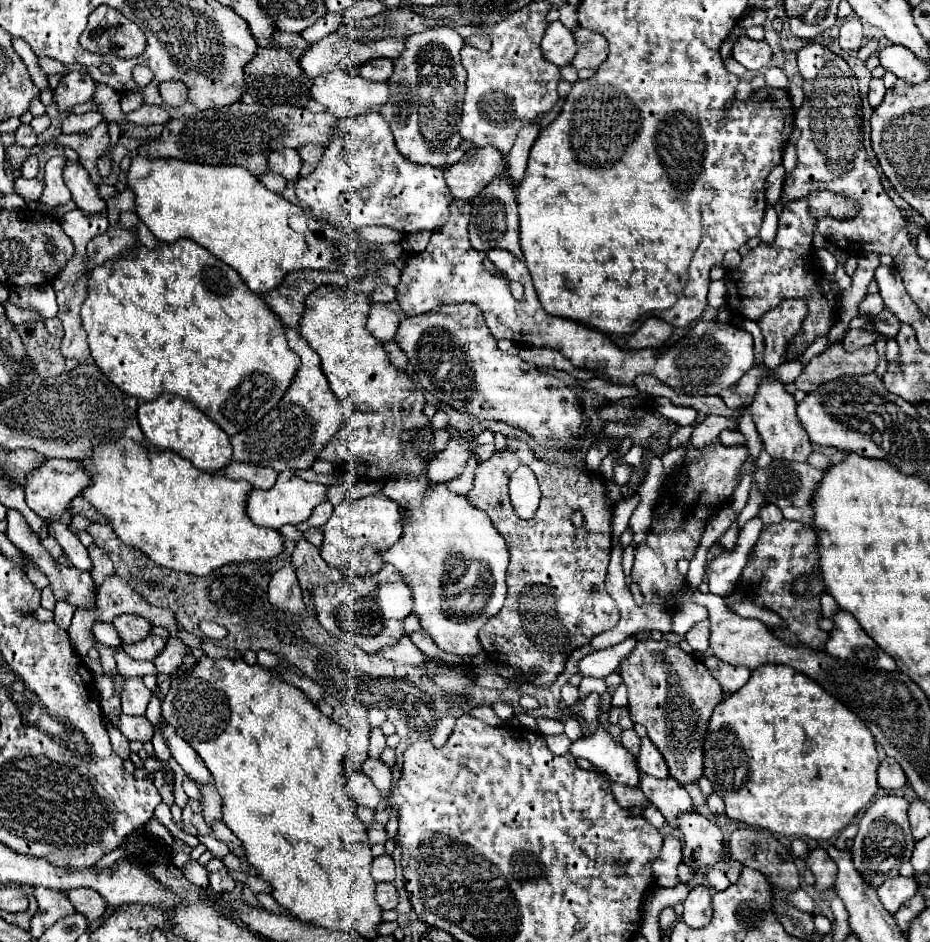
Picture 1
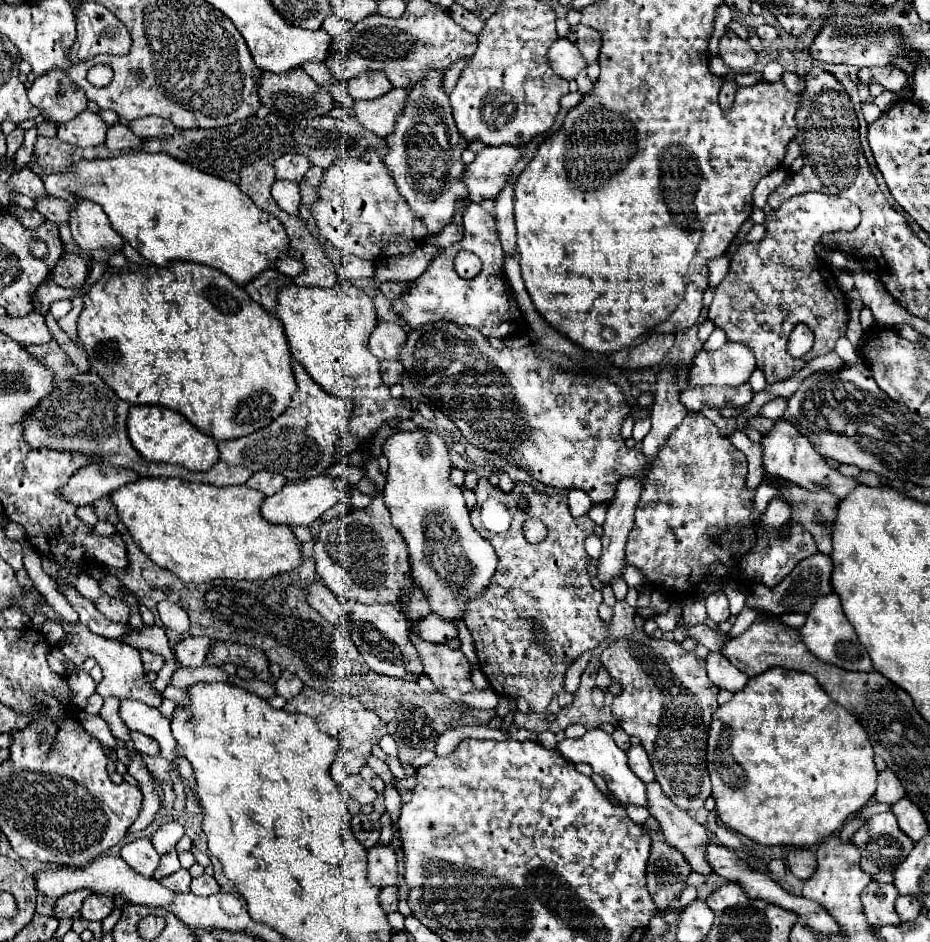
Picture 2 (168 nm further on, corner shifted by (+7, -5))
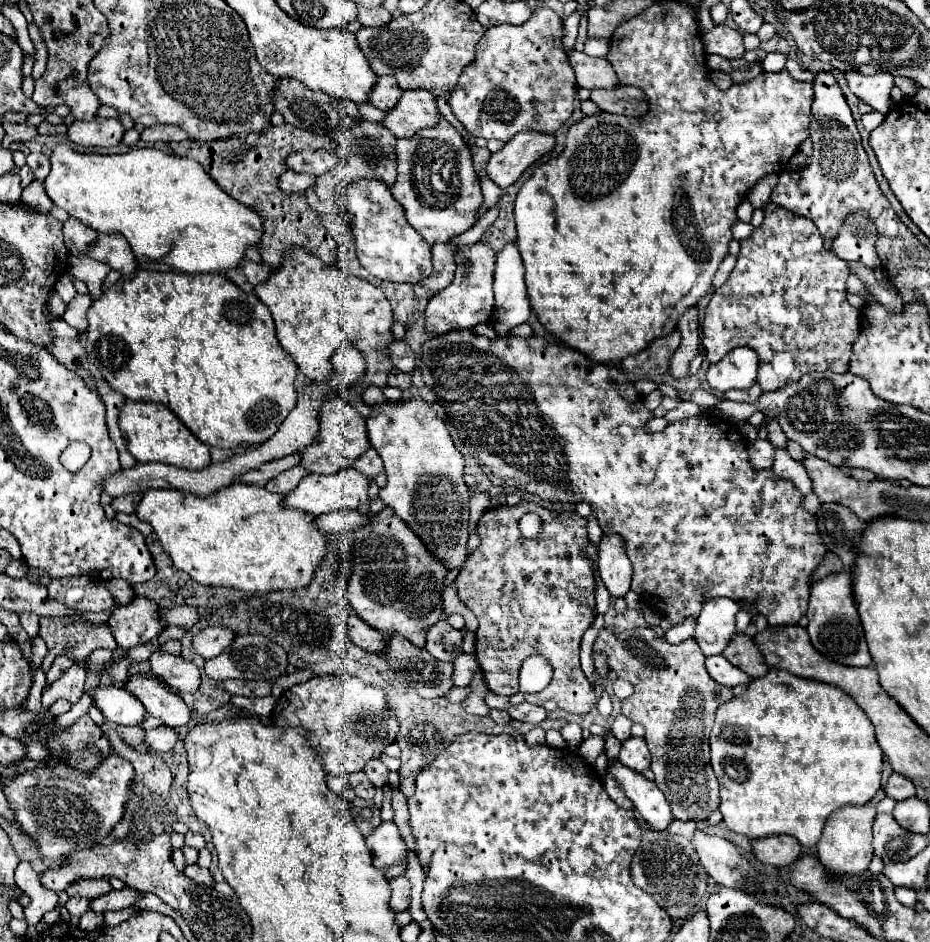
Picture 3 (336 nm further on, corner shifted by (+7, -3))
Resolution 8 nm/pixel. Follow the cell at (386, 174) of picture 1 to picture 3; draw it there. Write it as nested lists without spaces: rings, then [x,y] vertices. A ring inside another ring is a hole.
[[[363,178],[339,186],[339,202],[345,206],[345,214],[351,220],[351,234],[355,238],[355,250],[361,266],[379,280],[409,282],[431,274],[431,246],[421,234],[407,222],[403,206],[393,198],[387,184],[381,180]]]

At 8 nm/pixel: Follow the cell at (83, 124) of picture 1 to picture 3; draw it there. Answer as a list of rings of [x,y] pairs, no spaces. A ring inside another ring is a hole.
[[[93,118],[87,122],[75,120],[67,128],[67,138],[79,146],[115,146],[121,142],[123,126],[117,118]]]

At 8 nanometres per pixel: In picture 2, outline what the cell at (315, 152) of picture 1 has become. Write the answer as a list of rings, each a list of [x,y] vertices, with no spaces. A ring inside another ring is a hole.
[[[311,166],[311,170],[305,174],[303,182],[299,182],[301,186],[301,204],[311,208],[313,202],[319,198],[319,184],[323,178],[323,168],[319,166]]]

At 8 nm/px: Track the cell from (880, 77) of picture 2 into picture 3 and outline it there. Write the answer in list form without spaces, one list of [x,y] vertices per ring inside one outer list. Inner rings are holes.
[[[847,72],[845,78],[857,98],[871,104],[881,114],[889,112],[889,92],[893,88],[893,76],[889,72],[875,72],[873,76],[865,76],[861,72]]]

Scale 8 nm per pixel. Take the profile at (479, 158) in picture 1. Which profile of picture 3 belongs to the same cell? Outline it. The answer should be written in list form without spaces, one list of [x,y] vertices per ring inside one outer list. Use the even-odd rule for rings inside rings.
[[[539,132],[515,134],[499,152],[491,154],[487,162],[487,176],[499,188],[507,188],[553,146],[555,146],[553,134]]]

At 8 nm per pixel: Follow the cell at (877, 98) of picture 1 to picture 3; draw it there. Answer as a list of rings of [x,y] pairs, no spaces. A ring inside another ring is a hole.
[[[869,112],[869,114],[863,114],[863,118],[861,118],[861,122],[863,122],[863,126],[865,126],[865,130],[867,132],[871,132],[873,128],[877,128],[881,122],[883,122],[883,114],[881,112]]]

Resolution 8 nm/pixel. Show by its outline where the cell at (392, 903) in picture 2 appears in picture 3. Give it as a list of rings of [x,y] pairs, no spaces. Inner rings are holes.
[[[397,876],[397,878],[391,878],[389,884],[391,884],[391,902],[389,902],[389,906],[395,912],[407,910],[409,908],[409,890],[411,890],[409,880],[405,876]]]

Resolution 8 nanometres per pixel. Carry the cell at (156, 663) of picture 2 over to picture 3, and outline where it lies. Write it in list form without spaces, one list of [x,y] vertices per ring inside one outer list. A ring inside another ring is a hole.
[[[153,652],[149,658],[151,672],[171,684],[171,688],[185,690],[185,692],[195,692],[201,682],[201,672],[199,668],[183,660],[181,656],[173,656],[169,652]]]

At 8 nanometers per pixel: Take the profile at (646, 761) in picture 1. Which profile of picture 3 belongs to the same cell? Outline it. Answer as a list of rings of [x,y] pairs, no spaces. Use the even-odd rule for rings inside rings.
[[[631,736],[631,740],[623,742],[621,744],[621,752],[619,752],[619,760],[627,768],[631,768],[631,770],[635,770],[639,774],[643,774],[645,770],[649,770],[651,756],[649,756],[649,750],[647,750],[645,740]]]

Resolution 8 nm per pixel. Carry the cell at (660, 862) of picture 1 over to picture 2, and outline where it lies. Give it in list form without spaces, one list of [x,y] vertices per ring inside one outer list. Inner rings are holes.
[[[653,842],[651,844],[651,852],[649,852],[649,860],[647,860],[647,890],[653,898],[653,902],[659,906],[659,910],[665,910],[671,900],[675,900],[683,888],[687,886],[685,880],[687,880],[687,874],[691,872],[691,866],[687,864],[687,860],[683,858],[683,854],[669,846],[667,842]]]

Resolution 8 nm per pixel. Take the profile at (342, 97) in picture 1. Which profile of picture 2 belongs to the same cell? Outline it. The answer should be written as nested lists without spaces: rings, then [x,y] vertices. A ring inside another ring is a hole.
[[[393,88],[391,94],[385,94],[383,98],[377,98],[375,102],[355,102],[353,112],[357,120],[367,126],[367,130],[373,130],[377,136],[387,138],[393,134],[397,116],[403,114],[407,104],[407,90]]]

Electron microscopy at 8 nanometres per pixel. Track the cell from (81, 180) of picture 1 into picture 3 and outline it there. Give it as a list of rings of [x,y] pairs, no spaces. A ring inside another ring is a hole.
[[[99,232],[99,240],[91,244],[91,252],[87,252],[87,256],[109,264],[113,270],[121,272],[123,276],[133,276],[137,268],[135,256],[127,240],[123,240],[123,236],[103,236],[103,232]]]

